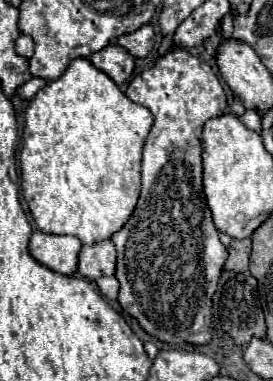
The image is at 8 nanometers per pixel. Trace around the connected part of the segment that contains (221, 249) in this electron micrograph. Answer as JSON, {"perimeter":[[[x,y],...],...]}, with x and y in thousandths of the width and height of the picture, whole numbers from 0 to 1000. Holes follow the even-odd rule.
{"perimeter":[[[637,123],[608,144],[579,150],[564,176],[535,181],[476,213],[462,255],[549,286],[549,297],[564,297],[564,328],[527,381],[520,512],[469,585],[410,617],[410,633],[432,654],[432,790],[440,806],[469,827],[484,827],[542,879],[623,906],[740,906],[762,900],[777,879],[777,774],[791,764],[821,685],[835,680],[835,654],[799,627],[799,601],[784,596],[740,501],[740,333],[762,312],[799,307],[828,291],[828,249],[762,165],[696,144],[681,129]],[[623,386],[637,386],[637,402],[667,412],[652,417],[659,428],[630,423]]]}

